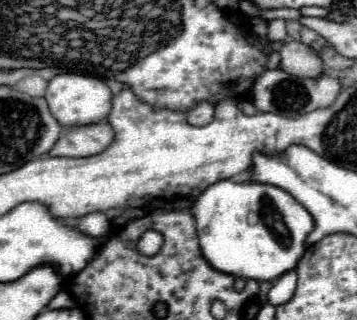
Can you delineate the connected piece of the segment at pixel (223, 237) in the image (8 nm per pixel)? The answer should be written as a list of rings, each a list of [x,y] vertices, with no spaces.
[[[223,179],[209,185],[189,209],[197,223],[197,235],[205,259],[209,259],[209,263],[213,263],[219,271],[257,281],[273,281],[295,269],[297,261],[305,253],[305,239],[313,231],[313,217],[309,211],[287,191],[267,183],[233,183]]]

